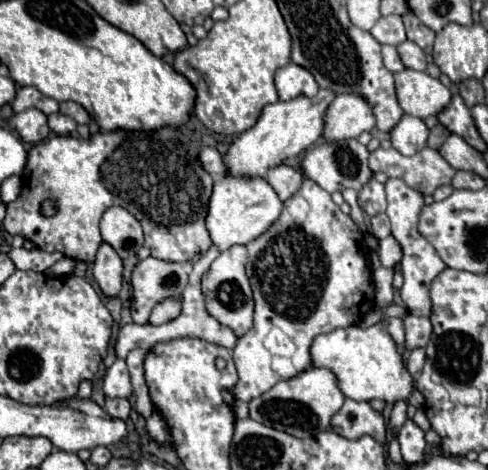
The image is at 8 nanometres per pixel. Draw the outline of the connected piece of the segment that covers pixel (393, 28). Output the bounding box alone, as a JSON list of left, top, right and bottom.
[371,16,407,46]

